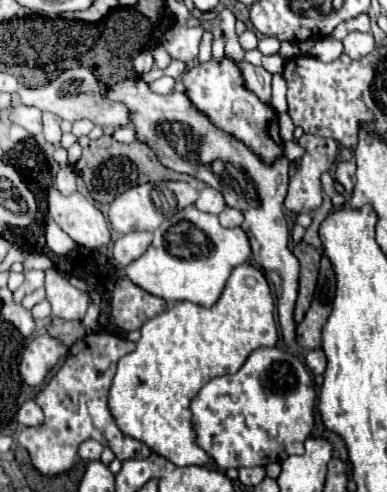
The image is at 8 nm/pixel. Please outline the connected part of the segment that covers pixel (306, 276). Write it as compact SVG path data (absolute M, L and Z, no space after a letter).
M299 242L293 246L293 254L297 256L301 264L301 278L299 278L299 298L295 304L295 322L299 324L311 304L315 284L317 284L317 274L319 274L319 252L309 246L307 242Z

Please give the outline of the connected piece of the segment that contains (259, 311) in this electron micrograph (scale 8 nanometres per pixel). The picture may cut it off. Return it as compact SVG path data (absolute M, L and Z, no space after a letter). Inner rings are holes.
M241 264L231 272L231 278L215 306L203 308L193 302L177 302L167 312L147 320L141 328L137 348L119 360L117 374L109 392L109 408L117 426L127 436L145 442L153 452L161 454L177 466L205 466L209 462L209 456L195 442L197 434L193 432L189 404L205 386L205 382L217 376L235 374L253 350L261 346L275 346L279 334L273 312L275 304L263 272L253 268L251 264Z

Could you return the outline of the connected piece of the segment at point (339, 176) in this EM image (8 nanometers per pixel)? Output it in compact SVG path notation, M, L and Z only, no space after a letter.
M339 162L335 170L335 180L345 188L347 194L353 192L355 186L355 164L353 162Z

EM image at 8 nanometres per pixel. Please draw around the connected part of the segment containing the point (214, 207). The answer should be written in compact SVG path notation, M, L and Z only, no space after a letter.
M207 186L207 188L199 194L199 198L197 198L195 206L197 206L199 210L203 210L203 212L219 214L227 204L225 204L225 198L223 198L223 194L221 194L219 190L215 190L215 188Z

